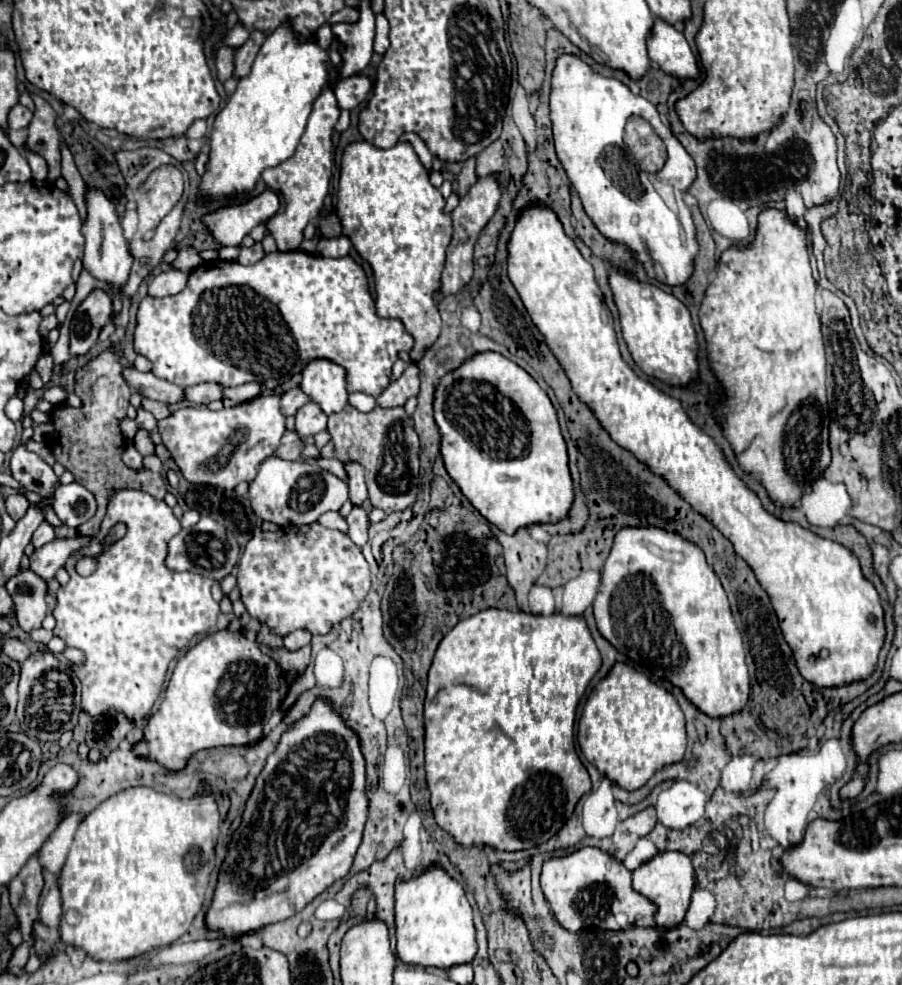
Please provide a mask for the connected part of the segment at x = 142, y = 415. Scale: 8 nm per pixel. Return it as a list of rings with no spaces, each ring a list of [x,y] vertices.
[[[142,406],[136,408],[136,412],[138,412],[138,414],[136,414],[136,424],[138,424],[140,428],[146,428],[146,430],[150,432],[150,430],[156,426],[156,418],[154,418],[148,410],[144,410]]]

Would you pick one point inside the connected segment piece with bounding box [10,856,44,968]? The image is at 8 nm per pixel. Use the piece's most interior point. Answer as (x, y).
(25, 889)

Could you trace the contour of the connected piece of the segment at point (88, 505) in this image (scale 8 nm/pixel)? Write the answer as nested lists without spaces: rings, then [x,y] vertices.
[[[72,482],[66,486],[58,486],[58,490],[54,492],[52,508],[66,526],[78,528],[94,516],[96,500],[84,486]]]

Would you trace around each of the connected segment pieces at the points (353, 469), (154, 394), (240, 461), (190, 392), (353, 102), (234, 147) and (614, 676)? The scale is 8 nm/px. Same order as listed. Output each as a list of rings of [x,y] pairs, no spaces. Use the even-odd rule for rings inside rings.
[[[356,462],[346,464],[346,470],[350,474],[350,482],[348,482],[349,499],[354,506],[360,506],[368,498],[364,470]]]
[[[126,366],[124,368],[124,378],[140,394],[144,394],[144,396],[148,396],[152,400],[158,400],[158,402],[164,402],[164,404],[178,404],[178,402],[186,400],[182,386],[176,386],[176,384],[172,384],[168,380],[156,378],[152,372],[142,374],[136,368]]]
[[[268,394],[218,412],[206,406],[180,408],[170,418],[160,420],[158,428],[164,446],[188,482],[232,490],[242,480],[254,480],[260,462],[276,452],[286,430],[286,418],[280,410],[280,396]]]
[[[204,382],[204,384],[196,384],[196,386],[188,386],[186,398],[194,404],[208,404],[212,400],[222,400],[224,390],[222,390],[222,386],[216,386],[216,382]]]
[[[354,74],[354,76],[342,78],[336,84],[336,90],[334,90],[338,106],[346,108],[346,110],[356,108],[358,104],[362,104],[366,100],[370,88],[372,88],[372,80],[362,76],[362,74]]]
[[[284,22],[274,32],[268,34],[266,42],[262,44],[254,60],[250,74],[238,82],[236,92],[228,98],[226,106],[216,116],[210,134],[210,160],[200,184],[202,194],[220,198],[220,196],[234,196],[238,192],[252,190],[264,168],[278,166],[294,154],[300,136],[306,128],[308,116],[312,112],[314,100],[328,86],[328,78],[330,78],[328,54],[330,50],[322,48],[316,38],[302,38],[300,34],[296,34],[292,22]]]
[[[616,664],[610,674],[598,682],[584,704],[578,722],[578,744],[586,760],[594,764],[600,774],[632,792],[644,786],[654,772],[684,758],[684,714],[674,696],[664,688],[638,674],[634,668]]]

